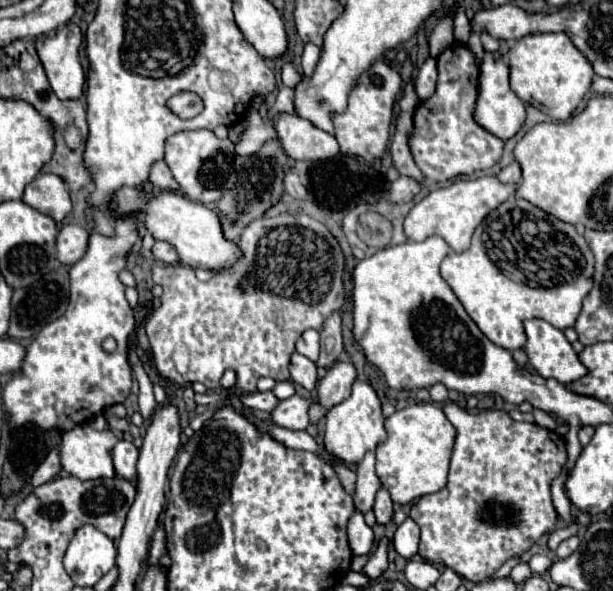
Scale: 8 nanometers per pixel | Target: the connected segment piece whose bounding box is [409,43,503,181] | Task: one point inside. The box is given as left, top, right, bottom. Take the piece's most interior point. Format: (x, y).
(446, 142)

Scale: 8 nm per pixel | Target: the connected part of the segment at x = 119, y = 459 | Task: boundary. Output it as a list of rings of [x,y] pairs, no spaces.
[[[117,441],[117,445],[113,447],[113,465],[115,465],[115,473],[123,479],[133,479],[137,475],[137,457],[139,451],[131,441]]]

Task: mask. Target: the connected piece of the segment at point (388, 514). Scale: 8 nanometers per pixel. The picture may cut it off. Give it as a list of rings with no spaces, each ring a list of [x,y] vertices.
[[[379,489],[379,493],[375,495],[373,513],[375,513],[375,519],[379,525],[387,525],[393,519],[393,501],[391,501],[387,489]]]

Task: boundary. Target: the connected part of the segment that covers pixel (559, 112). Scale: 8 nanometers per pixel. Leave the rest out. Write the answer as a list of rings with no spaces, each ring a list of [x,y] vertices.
[[[539,33],[525,35],[513,49],[509,49],[511,89],[535,107],[547,109],[557,121],[567,121],[577,109],[585,93],[593,83],[593,65],[575,49],[573,41],[565,33]]]

